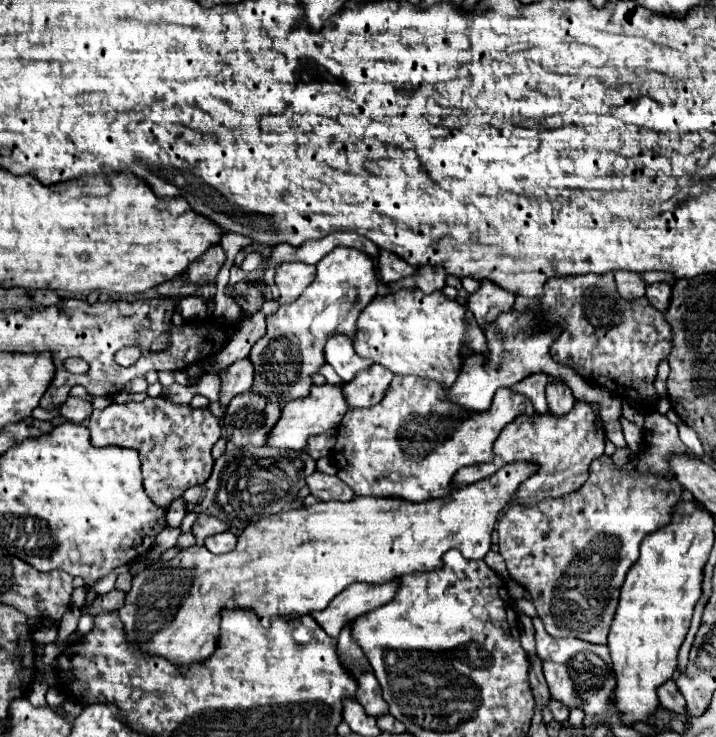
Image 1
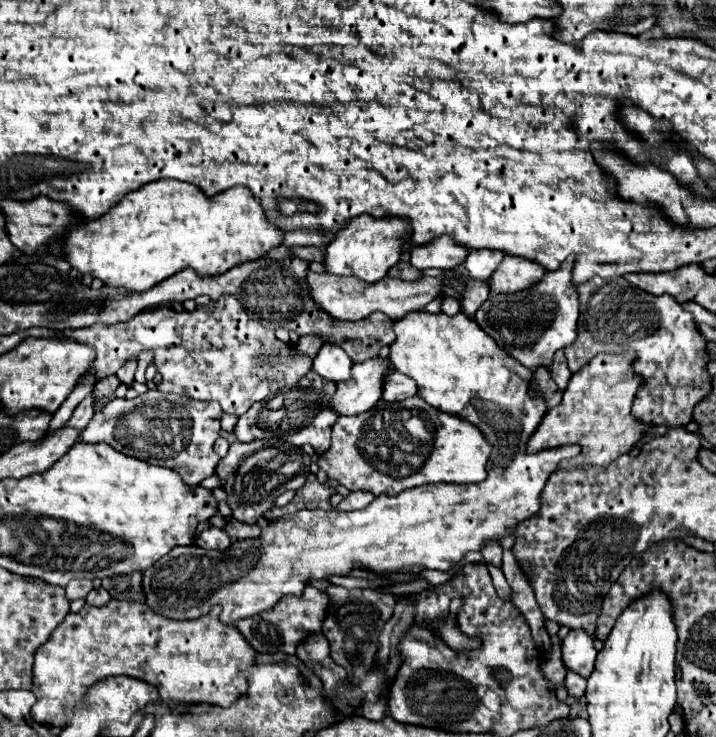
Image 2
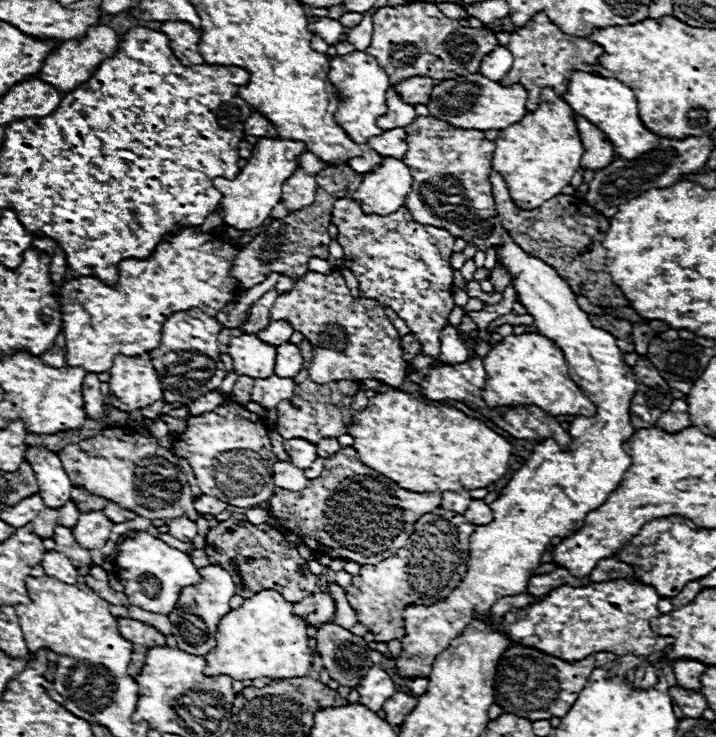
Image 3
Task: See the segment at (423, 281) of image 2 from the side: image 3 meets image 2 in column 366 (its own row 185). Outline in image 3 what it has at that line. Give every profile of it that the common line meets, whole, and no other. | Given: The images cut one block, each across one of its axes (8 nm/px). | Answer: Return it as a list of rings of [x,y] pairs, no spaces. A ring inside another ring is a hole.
[[[296,172],[292,180],[284,182],[284,192],[282,192],[282,204],[290,210],[302,210],[304,206],[310,206],[314,202],[316,194],[316,180],[314,176],[308,176],[306,172]]]

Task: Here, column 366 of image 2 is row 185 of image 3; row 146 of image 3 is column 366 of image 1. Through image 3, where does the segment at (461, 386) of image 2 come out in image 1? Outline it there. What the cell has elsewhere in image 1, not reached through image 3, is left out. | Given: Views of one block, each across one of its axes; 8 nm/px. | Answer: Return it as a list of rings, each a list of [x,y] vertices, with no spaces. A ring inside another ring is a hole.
[[[514,462],[500,468],[490,478],[462,486],[450,496],[428,502],[354,496],[350,502],[318,502],[314,506],[266,516],[248,524],[248,528],[238,536],[238,544],[232,552],[216,556],[204,546],[190,546],[172,560],[158,562],[136,574],[132,590],[126,594],[126,602],[118,612],[120,620],[124,622],[128,640],[136,650],[164,656],[180,666],[200,662],[214,652],[222,608],[252,608],[260,614],[262,624],[270,626],[270,618],[276,614],[288,618],[290,614],[324,610],[348,584],[384,584],[404,574],[442,568],[442,556],[452,548],[460,550],[468,560],[484,558],[492,546],[492,530],[498,522],[498,514],[512,500],[516,488],[532,476],[532,472],[536,472],[536,464]]]

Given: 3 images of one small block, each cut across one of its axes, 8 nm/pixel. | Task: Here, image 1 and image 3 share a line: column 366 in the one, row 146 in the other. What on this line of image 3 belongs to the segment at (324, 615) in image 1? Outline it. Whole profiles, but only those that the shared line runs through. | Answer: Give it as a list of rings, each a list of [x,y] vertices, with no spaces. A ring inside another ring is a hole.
[[[576,116],[576,128],[580,128],[580,138],[584,140],[584,150],[586,150],[580,160],[582,168],[586,170],[606,168],[614,160],[614,150],[606,134],[588,120],[584,120],[582,116]]]

